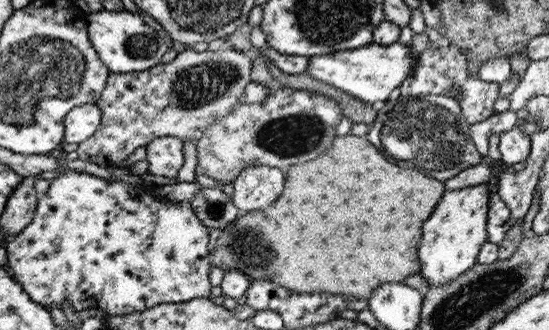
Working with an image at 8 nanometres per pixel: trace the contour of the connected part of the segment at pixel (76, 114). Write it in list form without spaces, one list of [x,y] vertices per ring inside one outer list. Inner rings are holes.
[[[88,103],[72,109],[64,121],[64,141],[67,144],[81,144],[100,128],[101,110],[95,103]]]

